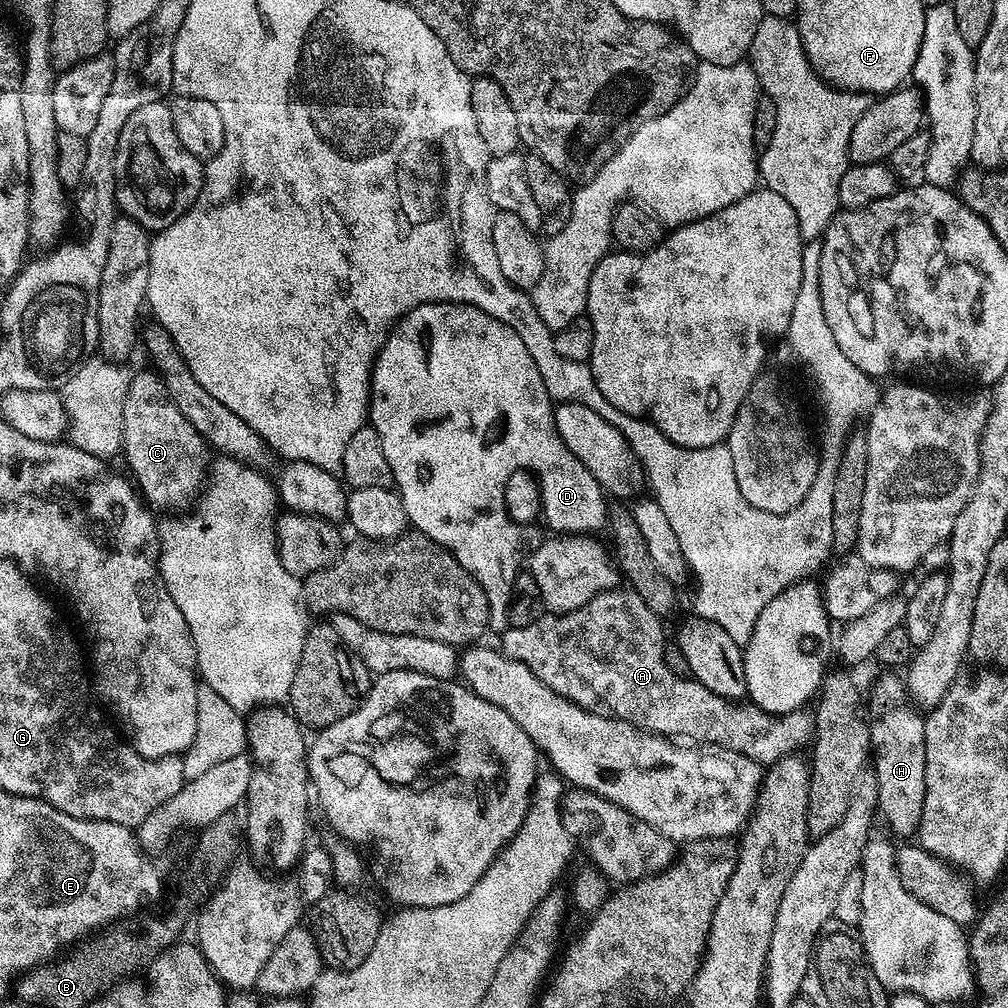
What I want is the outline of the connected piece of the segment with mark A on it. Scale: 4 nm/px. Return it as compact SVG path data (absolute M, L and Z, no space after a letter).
M613 590L610 592L599 592L594 598L590 598L590 602L586 602L586 606L582 606L573 612L562 612L559 614L543 614L539 618L531 622L528 626L521 628L507 627L499 637L498 644L502 651L511 658L522 662L529 668L534 675L542 682L546 682L546 686L550 686L550 690L554 690L554 694L562 694L562 698L566 698L570 702L574 702L578 707L593 712L599 716L607 716L613 720L625 720L627 724L633 724L637 730L646 732L654 732L657 736L665 738L684 738L680 736L689 736L689 741L699 742L704 746L715 746L718 748L729 748L731 752L741 752L746 758L750 758L755 764L767 766L773 764L775 760L780 760L784 756L790 756L801 751L800 747L807 745L814 736L814 716L811 711L801 710L799 712L787 712L781 716L772 716L768 712L756 707L751 702L733 702L723 700L720 696L714 694L710 690L706 690L706 686L702 686L697 680L676 679L674 674L666 668L666 662L663 661L663 650L666 643L664 637L664 628L661 617L654 614L654 610L650 610L650 606L646 606L646 602L642 602L642 598L638 598L638 594L631 590Z

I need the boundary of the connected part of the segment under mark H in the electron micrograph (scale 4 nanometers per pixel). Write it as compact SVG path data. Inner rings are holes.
M881 671L881 676L866 692L866 716L873 725L888 724L874 740L874 764L878 812L889 826L891 835L912 838L919 833L922 806L926 802L926 738L921 709L908 696L908 685L895 671Z

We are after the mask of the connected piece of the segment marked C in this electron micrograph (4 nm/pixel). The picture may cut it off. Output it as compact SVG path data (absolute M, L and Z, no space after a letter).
M137 371L130 390L126 390L126 402L122 406L122 457L149 509L164 512L160 514L184 514L195 505L205 487L210 456L198 430L194 430L194 426L182 418L182 410L174 406L163 379L155 371L147 371Z

